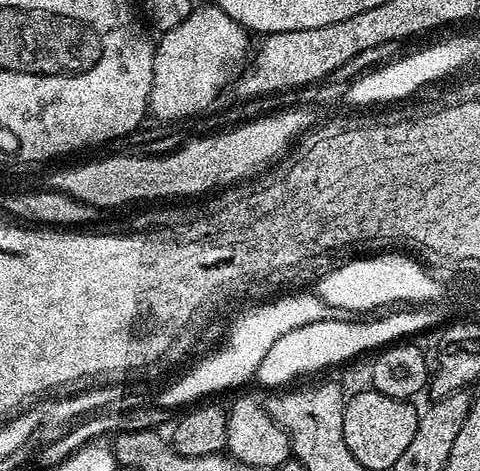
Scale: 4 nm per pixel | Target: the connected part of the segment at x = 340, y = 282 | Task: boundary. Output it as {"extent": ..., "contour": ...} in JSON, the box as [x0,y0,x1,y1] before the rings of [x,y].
{"extent":[314,251,442,311],"contour":[[[386,251],[378,255],[362,257],[348,261],[326,272],[314,286],[315,293],[329,307],[337,311],[378,311],[393,305],[392,303],[410,303],[409,305],[427,305],[434,297],[442,295],[442,287],[424,275],[412,261],[402,257],[389,257]]]}

